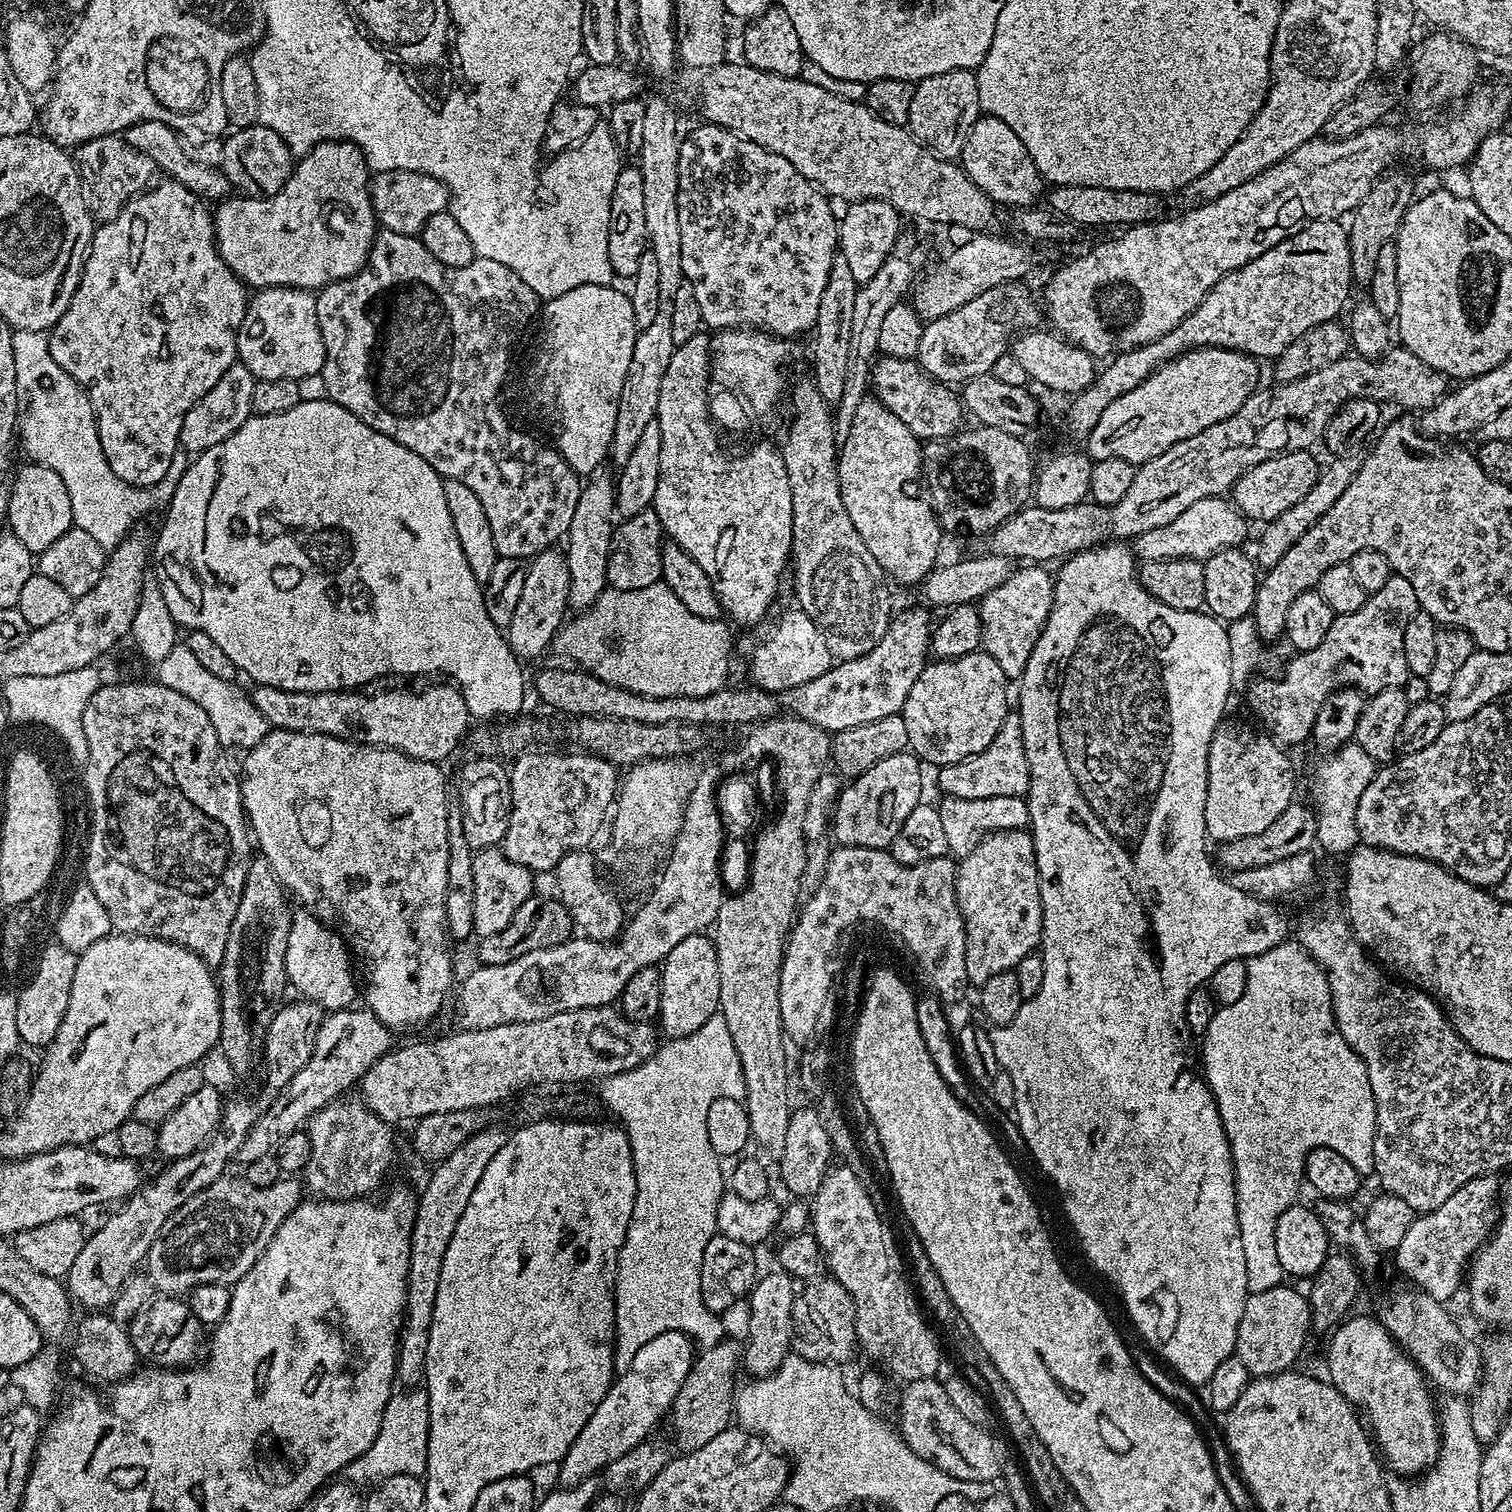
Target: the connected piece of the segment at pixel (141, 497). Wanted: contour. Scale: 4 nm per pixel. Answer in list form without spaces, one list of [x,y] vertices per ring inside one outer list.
[[[16,330],[12,337],[14,370],[18,374],[18,390],[22,401],[18,436],[24,439],[27,459],[33,464],[54,470],[54,474],[66,482],[73,525],[86,530],[105,550],[116,548],[139,525],[136,523],[143,516],[150,515],[155,508],[163,509],[171,502],[188,464],[173,462],[170,470],[166,470],[162,479],[150,488],[135,488],[132,484],[122,482],[122,478],[110,470],[106,454],[102,454],[96,415],[92,413],[88,396],[74,382],[74,378],[70,378],[70,374],[66,374],[66,370],[54,362],[50,354],[48,332]]]

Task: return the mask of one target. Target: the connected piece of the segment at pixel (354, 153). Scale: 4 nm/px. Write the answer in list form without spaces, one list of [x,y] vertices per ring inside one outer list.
[[[346,140],[313,144],[310,151],[295,161],[286,186],[282,186],[278,194],[259,198],[236,194],[225,198],[215,205],[214,223],[216,249],[229,270],[249,289],[286,287],[319,290],[345,280],[367,265],[372,239],[378,231],[372,209],[368,163],[364,161],[362,150]]]

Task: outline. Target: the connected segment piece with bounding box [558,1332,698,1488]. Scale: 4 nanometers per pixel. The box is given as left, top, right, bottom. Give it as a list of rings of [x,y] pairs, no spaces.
[[[667,1332],[658,1334],[658,1338],[650,1338],[650,1342],[634,1354],[634,1362],[630,1362],[628,1369],[613,1379],[606,1398],[598,1402],[598,1410],[590,1414],[590,1422],[586,1422],[582,1434],[574,1438],[570,1450],[558,1465],[559,1483],[565,1488],[573,1488],[583,1480],[591,1480],[603,1473],[608,1464],[649,1439],[656,1423],[671,1413],[675,1396],[682,1389],[697,1355],[697,1345],[687,1332]]]

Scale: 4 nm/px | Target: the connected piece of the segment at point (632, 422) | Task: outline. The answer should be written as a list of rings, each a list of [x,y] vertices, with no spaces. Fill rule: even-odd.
[[[658,304],[657,317],[649,326],[637,333],[634,351],[630,358],[630,367],[626,370],[626,379],[622,386],[622,394],[619,395],[618,414],[615,418],[615,430],[609,448],[610,458],[615,462],[615,467],[623,467],[631,451],[642,438],[646,426],[655,421],[659,387],[662,384],[666,367],[673,357],[676,343],[671,337],[671,315],[674,314],[674,304]]]

